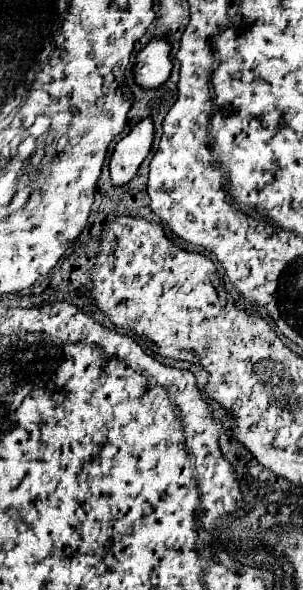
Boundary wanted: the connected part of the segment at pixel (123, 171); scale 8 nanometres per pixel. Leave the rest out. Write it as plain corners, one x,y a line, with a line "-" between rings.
143,118
131,128
131,132
127,136
123,136
117,142
115,152
111,156
111,180
117,186
127,184
135,176
141,162
145,160
145,156
151,150
153,134
155,134
153,120

